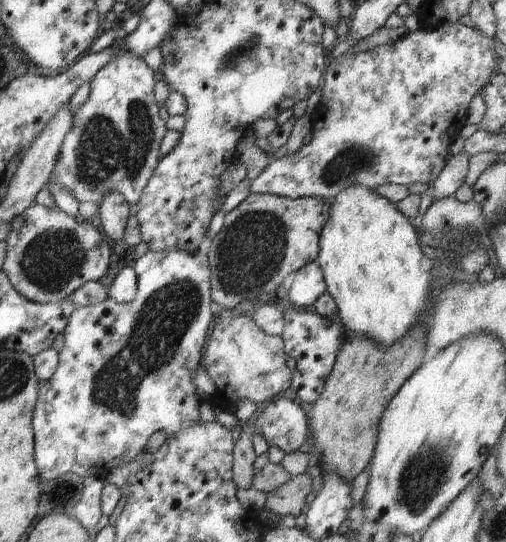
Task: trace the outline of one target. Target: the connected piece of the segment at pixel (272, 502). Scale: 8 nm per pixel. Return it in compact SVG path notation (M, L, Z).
M310 474L292 476L286 483L278 489L267 494L265 507L276 515L294 515L302 513L312 494L312 478Z

